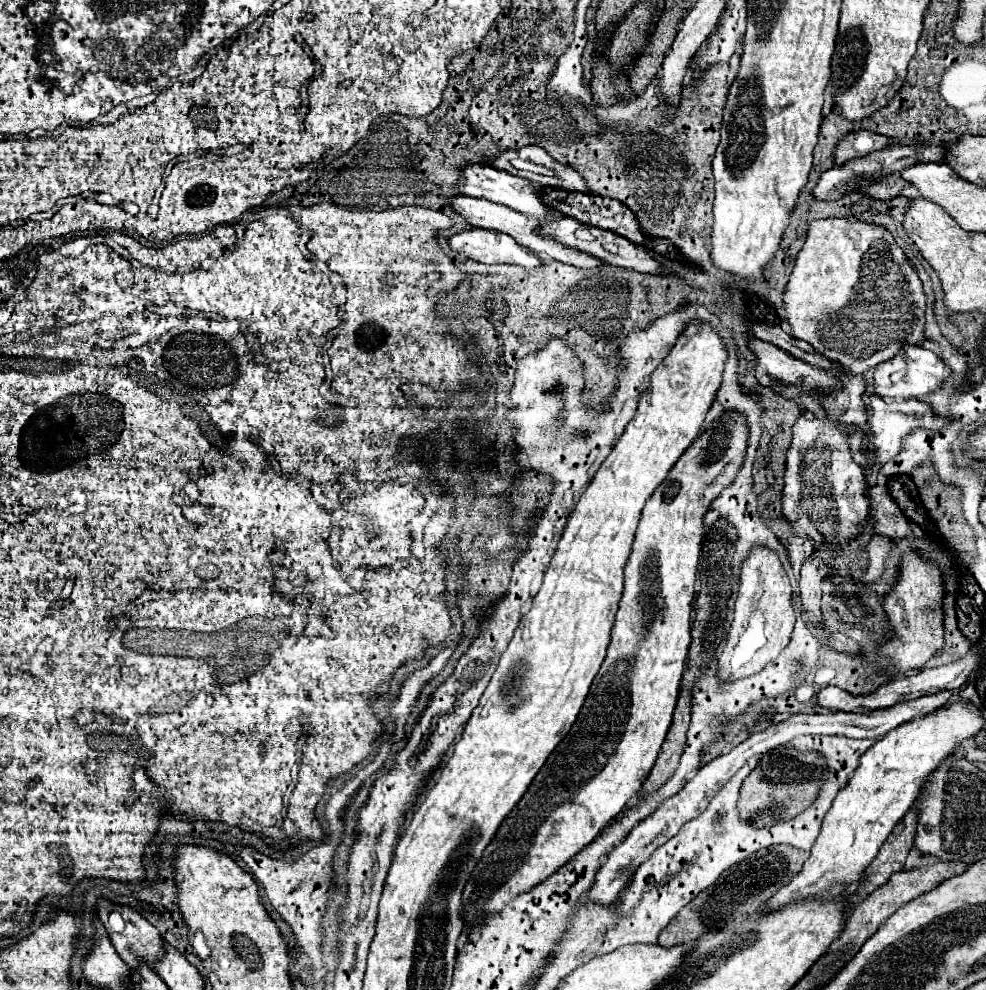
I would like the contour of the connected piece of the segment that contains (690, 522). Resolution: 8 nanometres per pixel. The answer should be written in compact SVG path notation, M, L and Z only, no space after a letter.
M740 414L720 416L714 420L714 430L704 432L690 444L666 480L646 502L632 554L624 568L624 594L612 628L606 660L598 670L590 694L570 732L556 746L556 752L548 756L532 786L508 814L508 820L502 822L492 844L488 844L482 860L476 864L472 878L464 888L464 918L470 928L480 924L480 914L484 914L484 910L504 908L504 904L546 880L574 854L586 848L626 808L652 770L672 724L672 712L684 672L684 658L690 646L690 604L694 600L704 516L710 502L734 480L740 470L746 452L746 438L748 430Z

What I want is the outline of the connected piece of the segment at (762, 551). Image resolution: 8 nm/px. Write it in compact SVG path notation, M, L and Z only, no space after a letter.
M754 548L742 566L740 592L734 606L734 622L726 638L726 646L718 654L720 676L724 680L738 680L742 676L752 676L760 672L790 642L796 620L790 598L790 580L778 560L778 554L768 548Z

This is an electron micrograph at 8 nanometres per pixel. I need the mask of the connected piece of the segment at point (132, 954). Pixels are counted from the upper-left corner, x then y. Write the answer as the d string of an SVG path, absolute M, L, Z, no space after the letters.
M108 900L98 902L98 914L100 920L106 924L106 912L118 910L126 922L124 932L108 932L112 946L120 954L120 958L132 968L136 960L144 960L144 964L154 964L158 956L164 956L164 944L158 930L142 918L138 912L134 912L128 906L116 906Z

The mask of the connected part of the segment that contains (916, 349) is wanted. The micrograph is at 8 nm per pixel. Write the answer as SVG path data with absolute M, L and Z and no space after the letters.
M904 344L892 360L874 368L872 392L890 400L904 400L936 390L944 382L944 378L950 378L950 368L932 350L914 344Z

